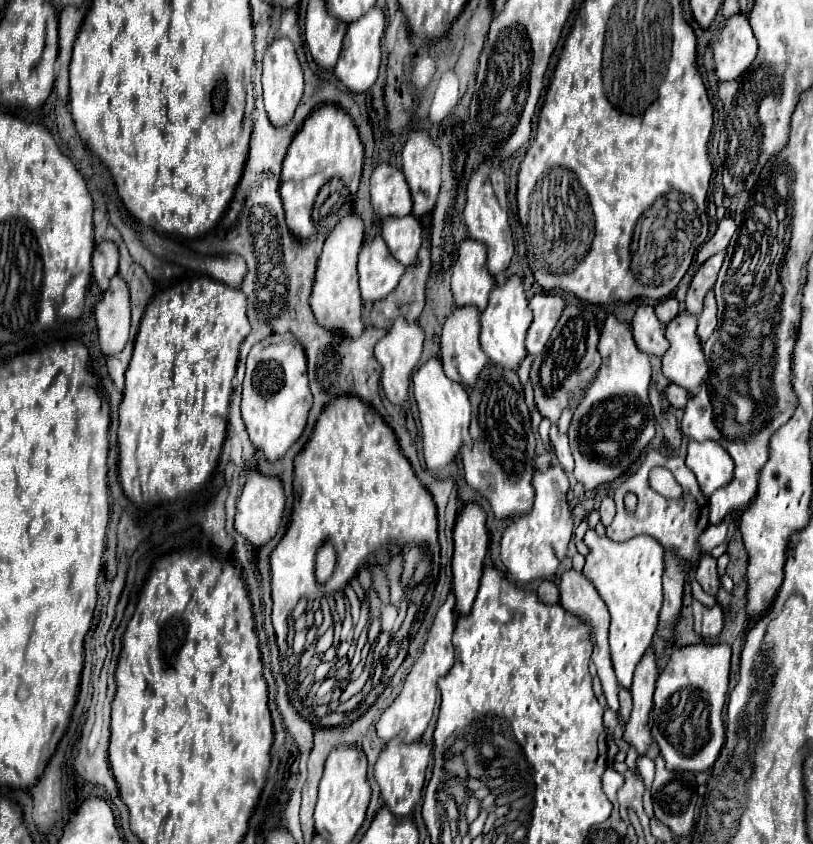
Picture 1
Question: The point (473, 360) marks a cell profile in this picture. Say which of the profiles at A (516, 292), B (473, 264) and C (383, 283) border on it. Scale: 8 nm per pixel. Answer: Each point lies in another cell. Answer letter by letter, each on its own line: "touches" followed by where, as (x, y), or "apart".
A: touches (479, 340)
B: touches (468, 305)
C: apart

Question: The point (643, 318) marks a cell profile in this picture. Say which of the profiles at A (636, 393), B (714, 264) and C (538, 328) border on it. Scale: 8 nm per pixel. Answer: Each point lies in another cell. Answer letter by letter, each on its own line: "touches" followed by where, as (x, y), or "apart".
A: touches (636, 344)
B: apart
C: apart

